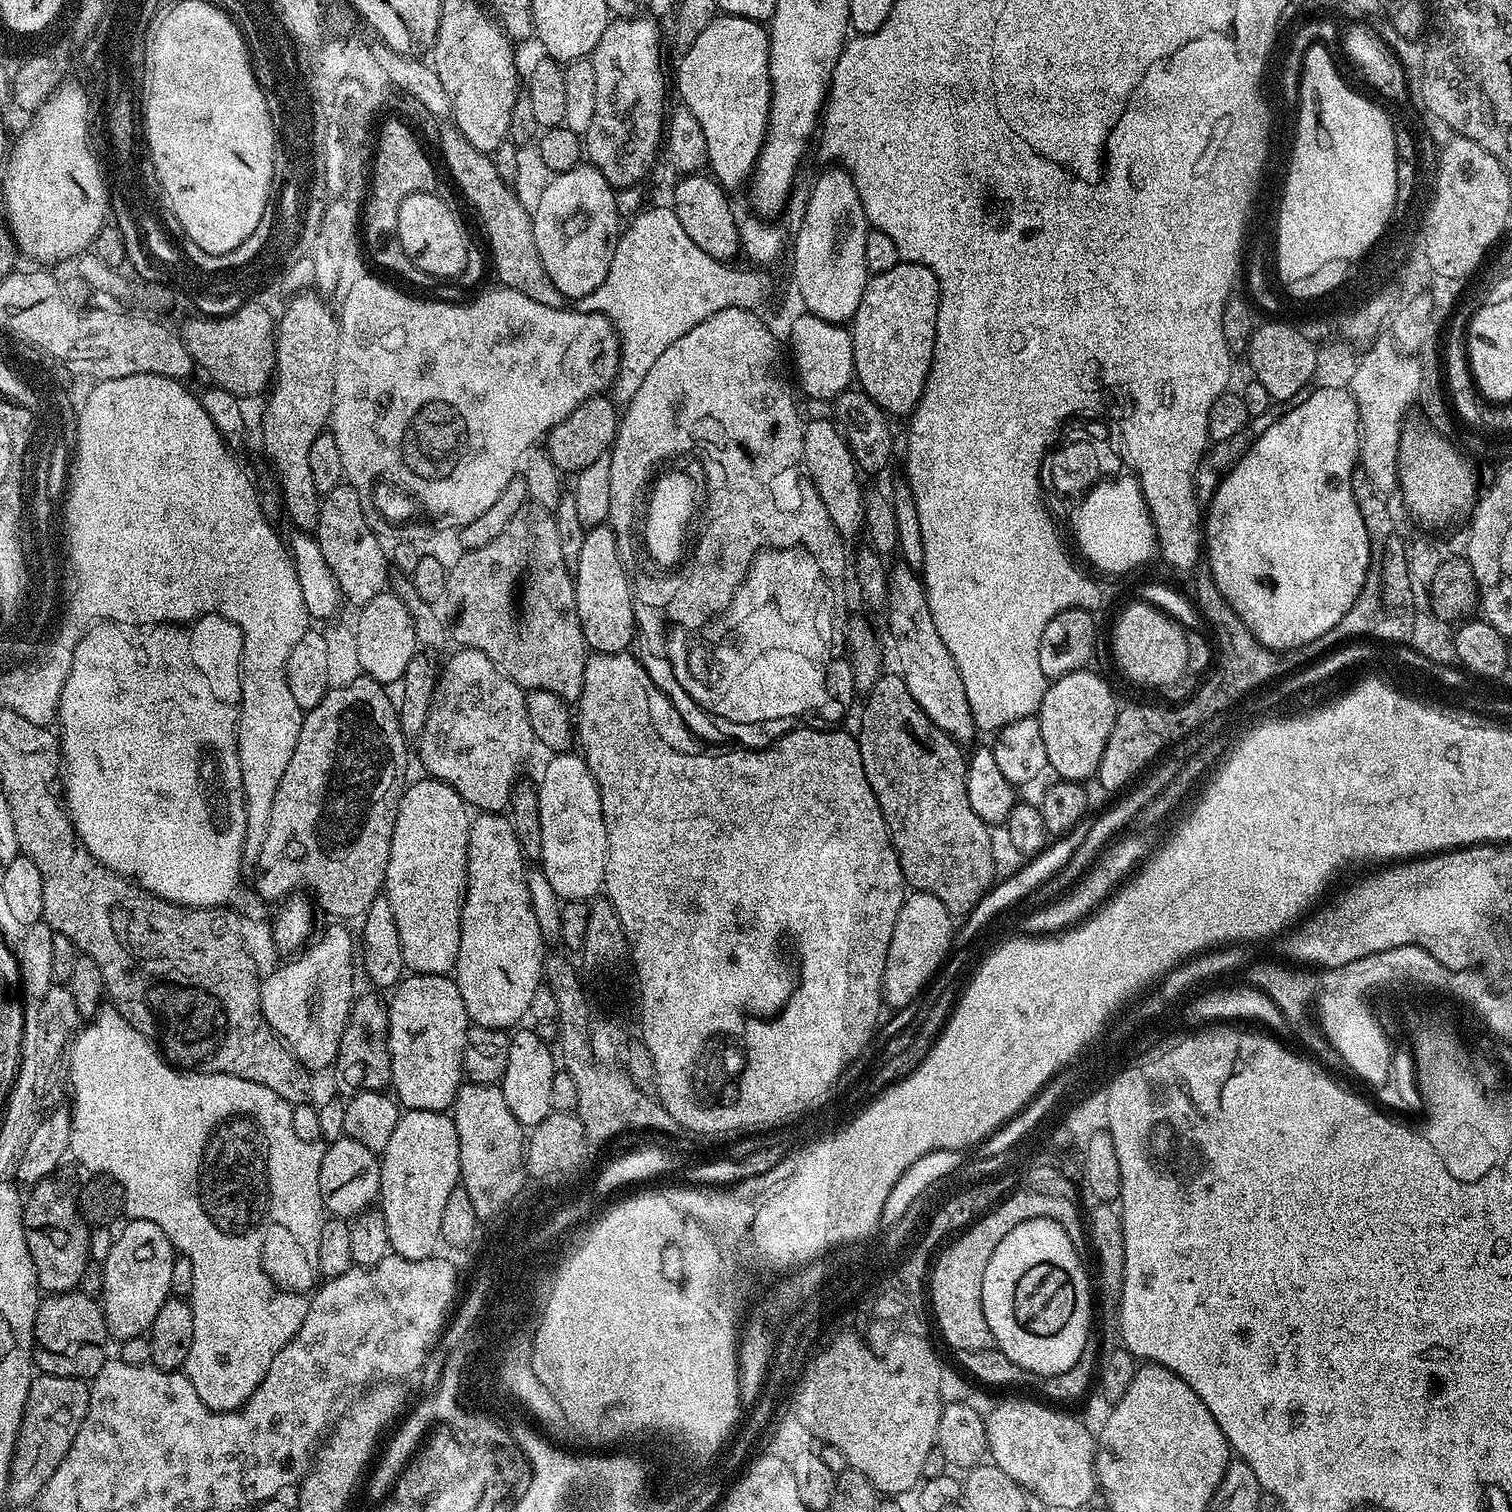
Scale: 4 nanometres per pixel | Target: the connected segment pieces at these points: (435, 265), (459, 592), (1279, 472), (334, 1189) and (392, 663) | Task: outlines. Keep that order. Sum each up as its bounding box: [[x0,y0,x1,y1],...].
[[398,191,470,278],[447,502,590,702],[1202,387,1372,648],[318,1136,380,1218],[354,590,418,686]]

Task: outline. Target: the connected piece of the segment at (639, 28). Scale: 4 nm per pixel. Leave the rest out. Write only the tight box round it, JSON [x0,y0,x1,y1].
[582,14,666,189]

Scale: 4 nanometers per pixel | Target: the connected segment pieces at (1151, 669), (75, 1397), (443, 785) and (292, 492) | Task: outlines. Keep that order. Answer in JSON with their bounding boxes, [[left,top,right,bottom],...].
[[1112,602,1188,688],[7,1375,89,1504],[382,779,470,976],[264,290,340,533]]

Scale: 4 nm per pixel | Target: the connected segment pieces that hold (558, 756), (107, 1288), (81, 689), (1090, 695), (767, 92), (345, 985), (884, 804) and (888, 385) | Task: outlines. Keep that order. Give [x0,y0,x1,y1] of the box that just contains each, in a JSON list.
[[536,750,608,902],[102,1221,177,1342],[58,622,248,908],[1038,670,1118,782],[676,14,772,190],[260,922,358,1074],[858,675,997,918],[850,263,940,418]]

